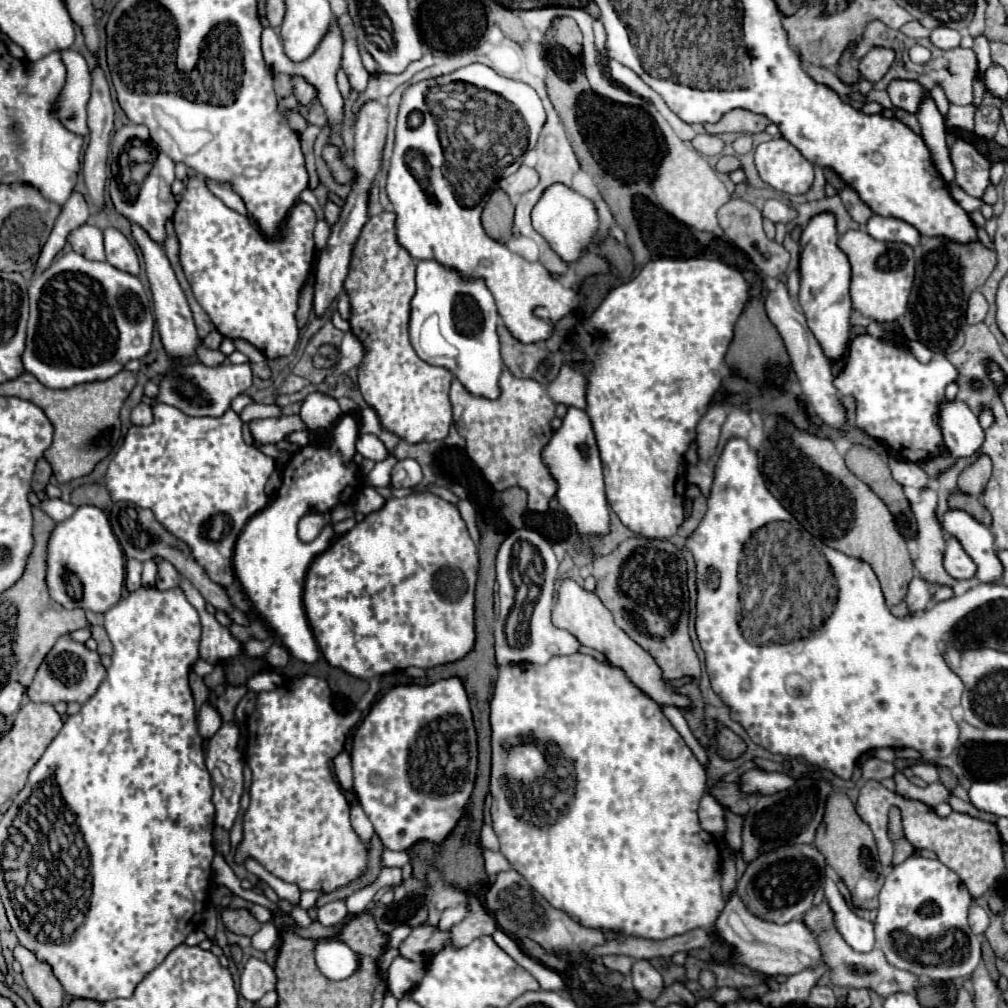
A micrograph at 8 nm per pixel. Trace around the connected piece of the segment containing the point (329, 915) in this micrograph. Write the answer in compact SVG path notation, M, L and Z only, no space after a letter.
M332 901L332 903L318 909L318 921L326 927L340 925L346 917L348 917L348 909L346 909L344 901Z

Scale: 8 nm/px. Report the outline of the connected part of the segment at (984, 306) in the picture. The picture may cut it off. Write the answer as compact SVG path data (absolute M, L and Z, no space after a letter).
M974 291L974 293L972 293L972 297L970 297L970 301L968 301L966 321L968 321L970 325L976 325L976 323L984 321L986 313L988 313L988 303L986 303L984 295L982 295L980 291Z

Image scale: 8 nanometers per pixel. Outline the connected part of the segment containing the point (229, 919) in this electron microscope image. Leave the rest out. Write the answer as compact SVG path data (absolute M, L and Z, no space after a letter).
M222 909L220 911L222 923L228 931L236 933L236 935L246 935L252 937L258 929L260 929L260 921L248 911L248 909Z

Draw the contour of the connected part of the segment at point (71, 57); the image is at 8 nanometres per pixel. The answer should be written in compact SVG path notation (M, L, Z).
M72 49L62 51L62 61L66 65L66 83L52 105L52 113L70 133L86 137L86 103L90 99L92 81L90 69L86 59Z

